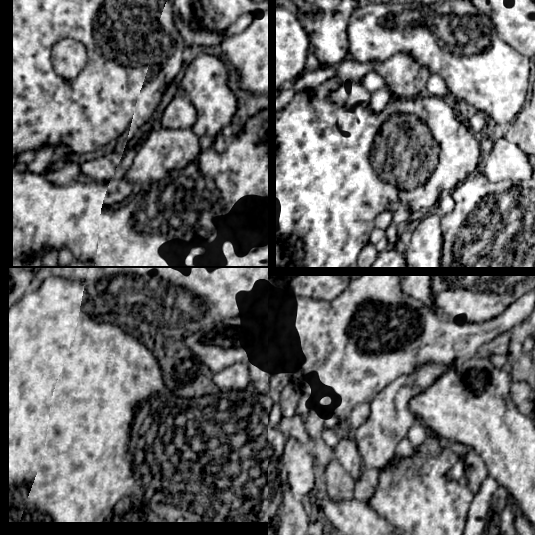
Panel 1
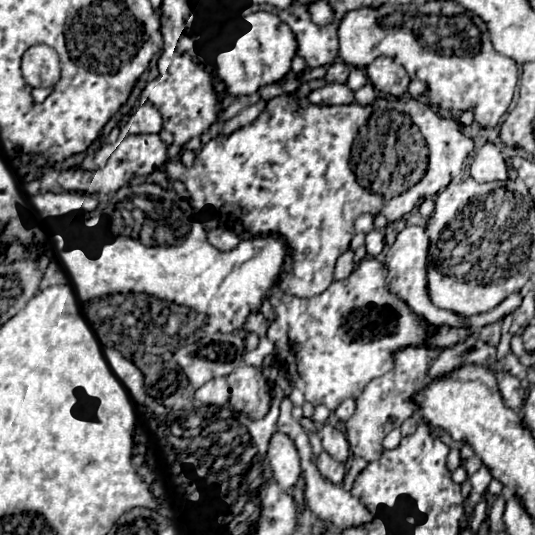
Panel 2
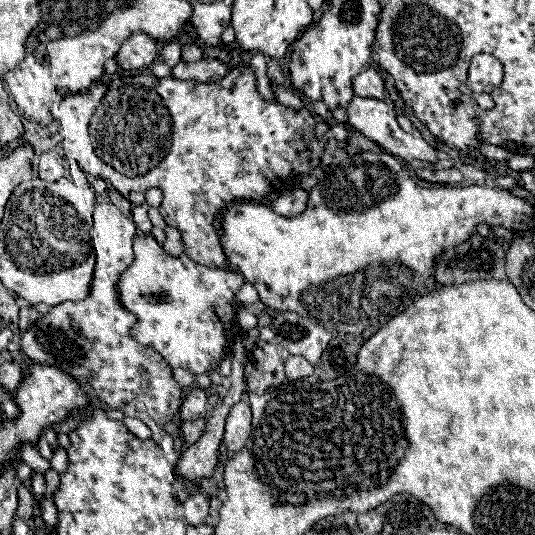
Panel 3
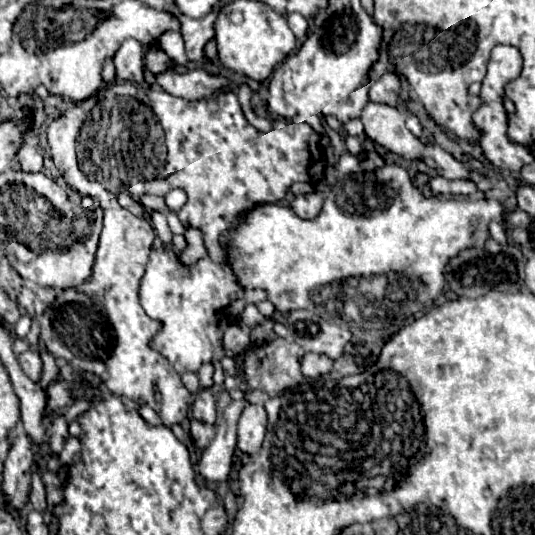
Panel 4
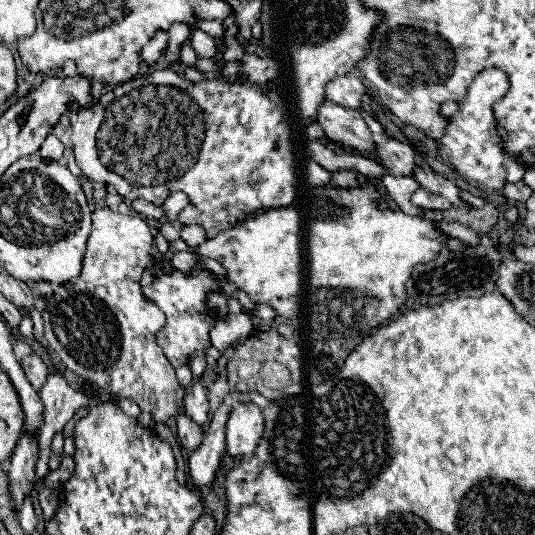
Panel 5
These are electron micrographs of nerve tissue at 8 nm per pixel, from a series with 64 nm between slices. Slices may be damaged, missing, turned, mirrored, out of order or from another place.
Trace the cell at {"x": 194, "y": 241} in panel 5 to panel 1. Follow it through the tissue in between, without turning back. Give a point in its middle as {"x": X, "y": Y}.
{"x": 368, "y": 254}

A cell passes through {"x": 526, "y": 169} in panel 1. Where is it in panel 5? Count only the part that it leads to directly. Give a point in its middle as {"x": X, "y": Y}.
{"x": 52, "y": 150}

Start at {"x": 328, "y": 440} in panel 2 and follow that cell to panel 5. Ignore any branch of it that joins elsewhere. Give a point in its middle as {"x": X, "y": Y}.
{"x": 196, "y": 402}

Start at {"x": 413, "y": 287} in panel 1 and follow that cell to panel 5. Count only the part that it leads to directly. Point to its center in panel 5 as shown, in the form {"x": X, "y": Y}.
{"x": 121, "y": 345}

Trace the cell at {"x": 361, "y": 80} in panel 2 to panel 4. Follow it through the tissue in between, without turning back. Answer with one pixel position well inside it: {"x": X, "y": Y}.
{"x": 156, "y": 61}

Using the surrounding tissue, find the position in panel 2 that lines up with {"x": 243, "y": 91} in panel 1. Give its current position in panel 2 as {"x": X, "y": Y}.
{"x": 216, "y": 97}

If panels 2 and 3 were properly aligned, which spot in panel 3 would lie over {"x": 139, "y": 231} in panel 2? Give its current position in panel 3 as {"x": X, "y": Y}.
{"x": 375, "y": 197}

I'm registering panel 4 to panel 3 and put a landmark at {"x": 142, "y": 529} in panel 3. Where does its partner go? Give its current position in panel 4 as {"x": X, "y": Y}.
{"x": 150, "y": 519}

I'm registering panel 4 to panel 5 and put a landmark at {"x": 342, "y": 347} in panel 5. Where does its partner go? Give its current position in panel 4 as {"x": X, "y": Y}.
{"x": 377, "y": 333}

